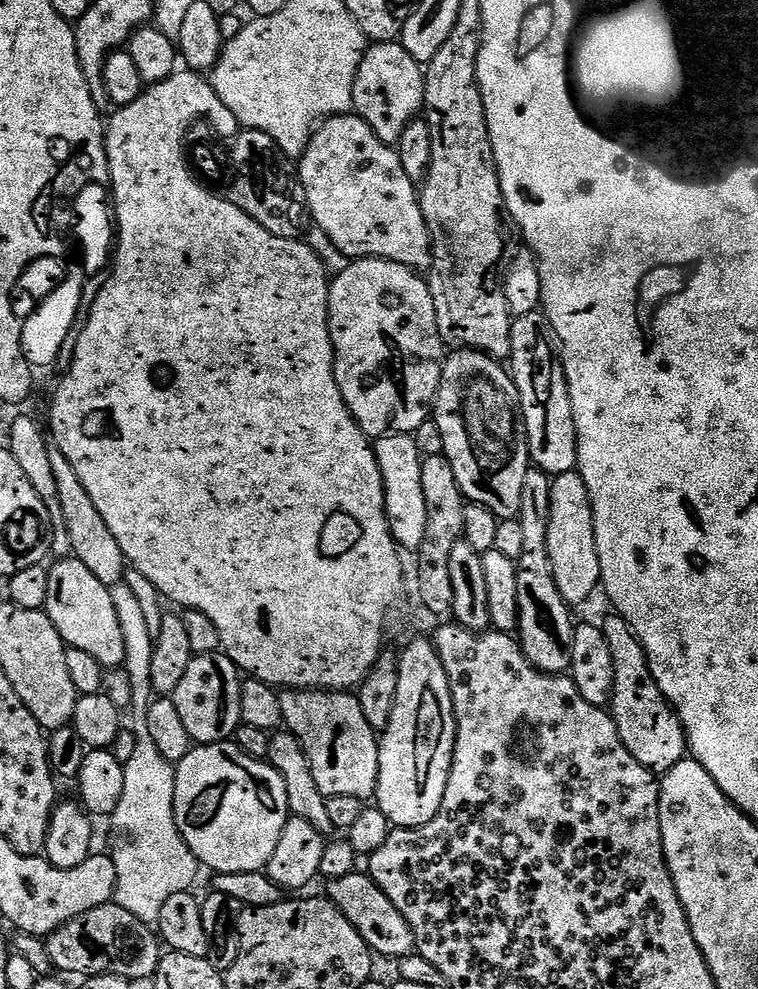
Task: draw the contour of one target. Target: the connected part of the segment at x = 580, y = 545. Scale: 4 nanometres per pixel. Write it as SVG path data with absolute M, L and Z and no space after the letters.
M567 472L551 481L552 514L548 531L548 553L554 582L564 603L584 604L601 587L598 546L594 538L594 518L588 491L576 472Z

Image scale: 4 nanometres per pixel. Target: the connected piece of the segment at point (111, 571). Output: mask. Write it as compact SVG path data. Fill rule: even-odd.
M50 451L50 466L54 466L54 479L58 481L58 502L62 502L66 534L70 534L71 555L82 562L89 574L105 588L112 590L123 585L126 561L118 542L114 542L114 536L107 529L106 522L102 522L102 514L94 510L94 502L90 502L86 488L82 486L82 482L78 482L78 476L60 452Z

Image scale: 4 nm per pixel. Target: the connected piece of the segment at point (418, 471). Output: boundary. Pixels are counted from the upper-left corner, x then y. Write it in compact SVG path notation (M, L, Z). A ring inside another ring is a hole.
M412 436L375 441L376 461L382 470L384 509L392 531L392 543L405 553L419 553L426 534L426 498L422 495L422 455Z

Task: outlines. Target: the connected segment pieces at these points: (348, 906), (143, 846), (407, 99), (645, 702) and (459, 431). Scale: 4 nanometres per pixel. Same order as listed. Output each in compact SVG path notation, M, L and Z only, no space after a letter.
M357 870L329 883L327 887L327 899L350 922L350 926L354 926L354 930L362 934L362 938L377 957L406 956L405 958L408 958L416 952L416 939L412 937L406 918L398 914L394 902L390 902L386 894L382 894L382 890L372 881L371 875Z
M136 724L132 729L130 729L130 732L134 737L132 742L132 753L128 760L123 761L124 785L122 786L122 802L118 802L118 810L114 817L116 832L120 837L117 838L116 845L113 846L112 853L110 853L112 865L116 867L116 890L114 893L114 900L119 907L124 908L129 915L135 916L137 920L141 922L152 922L159 917L162 906L170 898L174 898L176 894L182 894L183 892L195 889L196 875L198 875L199 872L202 872L202 865L200 861L197 860L195 854L193 854L186 846L184 839L180 837L180 831L176 825L176 819L174 818L174 786L176 785L176 768L169 764L166 758L162 758L162 754L158 750L158 745L154 743L154 738L150 735L150 728L147 724Z
M384 42L373 43L376 45L373 48L371 45L365 51L362 62L358 66L358 74L352 91L352 107L355 115L361 116L368 123L370 130L374 130L374 134L378 134L378 138L383 144L396 146L399 145L402 134L408 125L421 115L424 107L425 69L405 50L403 44L399 42L380 43Z
M611 618L602 624L602 631L606 642L610 646L610 655L614 658L614 686L612 687L612 698L610 701L610 715L620 735L620 741L630 750L630 754L649 773L663 774L671 771L672 768L683 763L689 755L688 739L684 737L684 728L672 705L664 699L663 694L658 690L654 678L650 674L648 659L644 653L644 647L637 642L635 634L628 623L619 618Z
M457 351L444 361L440 375L440 389L436 392L434 405L434 424L440 431L440 440L444 443L443 459L450 462L454 478L462 490L469 505L485 508L492 512L497 521L515 521L520 515L522 506L522 486L530 467L528 459L528 442L522 431L522 417L518 411L517 401L510 389L512 377L504 372L495 361L481 357L477 353Z

